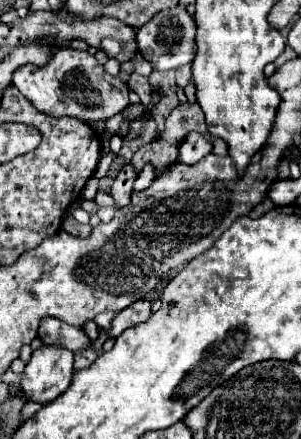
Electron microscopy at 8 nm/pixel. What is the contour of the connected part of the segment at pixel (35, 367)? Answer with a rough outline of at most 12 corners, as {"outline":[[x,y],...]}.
{"outline":[[43,344],[25,366],[21,388],[47,404],[73,376],[73,352]]}

